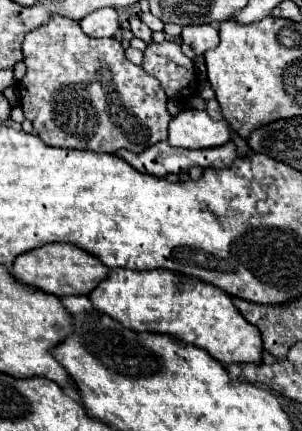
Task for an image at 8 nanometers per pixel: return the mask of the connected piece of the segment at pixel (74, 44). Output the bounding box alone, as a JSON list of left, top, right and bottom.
[20,20,170,152]

